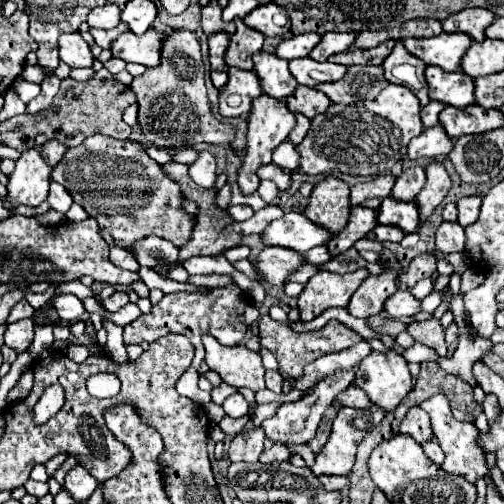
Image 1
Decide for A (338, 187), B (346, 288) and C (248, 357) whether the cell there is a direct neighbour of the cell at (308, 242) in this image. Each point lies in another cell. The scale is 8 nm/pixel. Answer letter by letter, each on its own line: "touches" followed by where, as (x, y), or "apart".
A: touches (316, 224)
B: apart
C: apart

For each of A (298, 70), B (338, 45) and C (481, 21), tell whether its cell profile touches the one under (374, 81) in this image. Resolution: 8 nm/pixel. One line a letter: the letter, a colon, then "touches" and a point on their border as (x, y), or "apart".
A: touches (332, 81)
B: apart
C: apart

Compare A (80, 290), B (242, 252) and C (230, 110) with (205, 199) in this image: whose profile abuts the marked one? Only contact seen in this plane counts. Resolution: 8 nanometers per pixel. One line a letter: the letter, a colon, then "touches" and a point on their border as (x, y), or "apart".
A: apart
B: touches (230, 247)
C: apart

